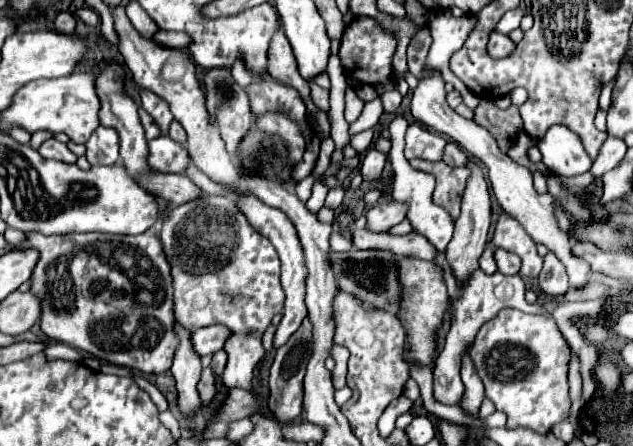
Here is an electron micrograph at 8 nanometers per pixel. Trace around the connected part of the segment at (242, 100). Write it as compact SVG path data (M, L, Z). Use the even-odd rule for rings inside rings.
M210 70L204 78L206 86L206 108L218 116L218 130L226 142L226 150L234 156L238 142L246 136L252 126L252 114L248 96L232 80L230 70Z

